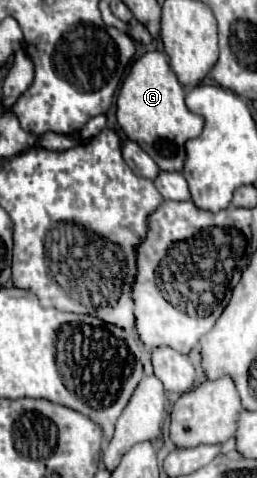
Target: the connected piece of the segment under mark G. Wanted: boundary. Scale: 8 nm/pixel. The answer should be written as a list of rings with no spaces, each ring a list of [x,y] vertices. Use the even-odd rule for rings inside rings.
[[[165,52],[141,56],[117,96],[117,120],[125,136],[137,142],[165,172],[179,172],[185,166],[185,142],[203,130],[203,116],[193,114],[185,104],[185,88],[169,66]]]

